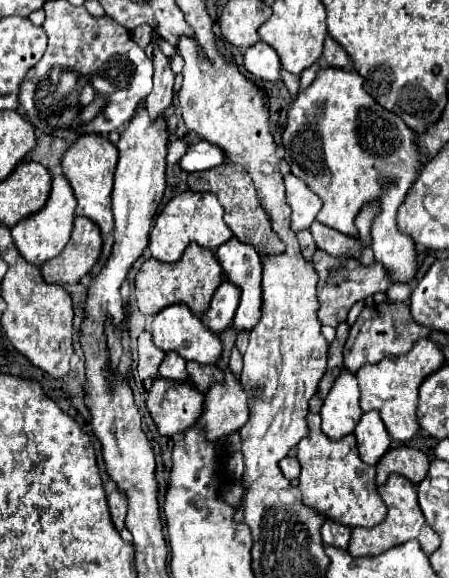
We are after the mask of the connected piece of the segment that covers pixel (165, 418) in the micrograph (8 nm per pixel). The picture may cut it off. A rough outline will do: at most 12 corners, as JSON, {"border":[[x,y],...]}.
{"border":[[159,376],[147,408],[159,434],[197,424],[205,394]]}

